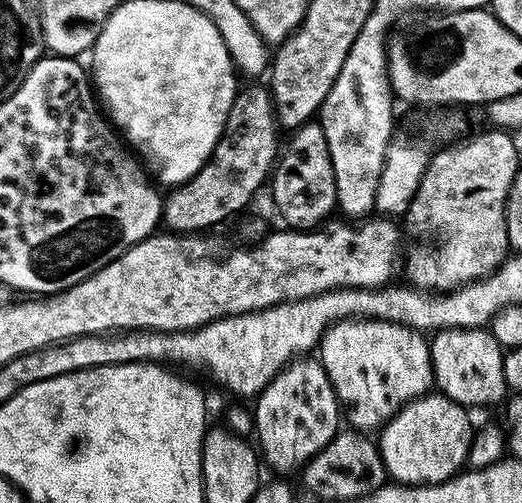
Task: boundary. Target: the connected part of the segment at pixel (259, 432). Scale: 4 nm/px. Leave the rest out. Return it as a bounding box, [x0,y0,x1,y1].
[256,355,340,475]

